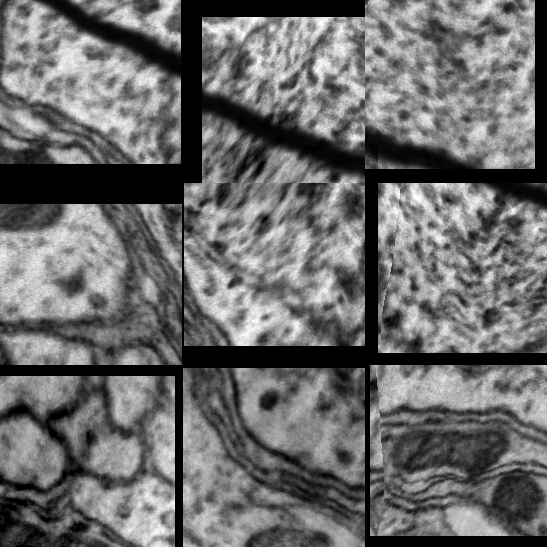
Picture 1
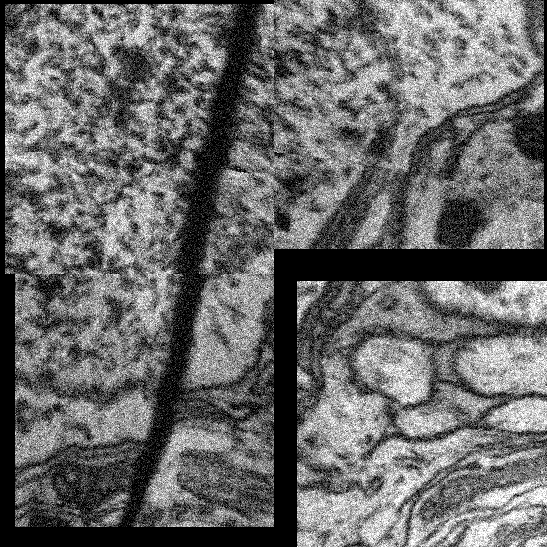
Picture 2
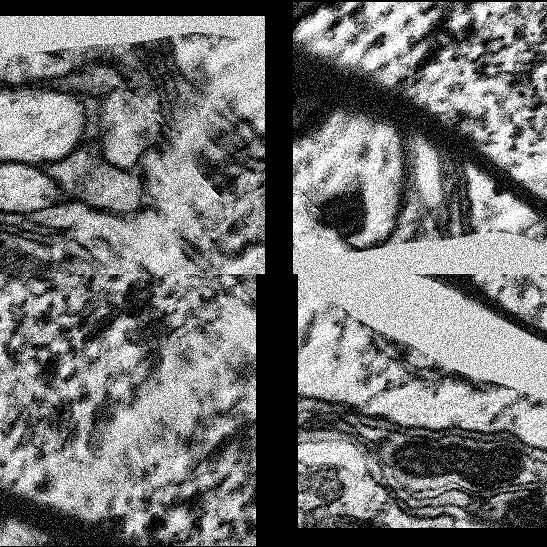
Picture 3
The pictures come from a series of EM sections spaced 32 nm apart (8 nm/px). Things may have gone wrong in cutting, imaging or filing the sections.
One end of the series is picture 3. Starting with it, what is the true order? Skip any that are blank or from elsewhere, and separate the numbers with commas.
3, 2, 1

